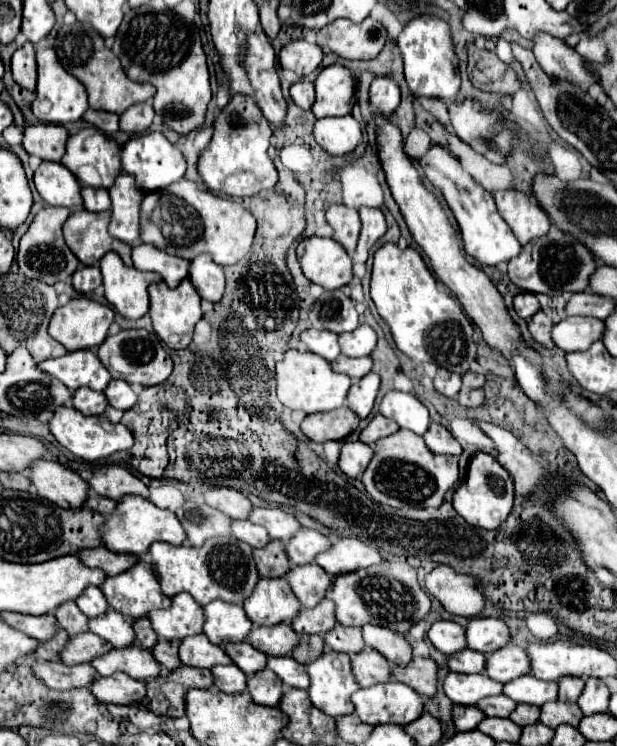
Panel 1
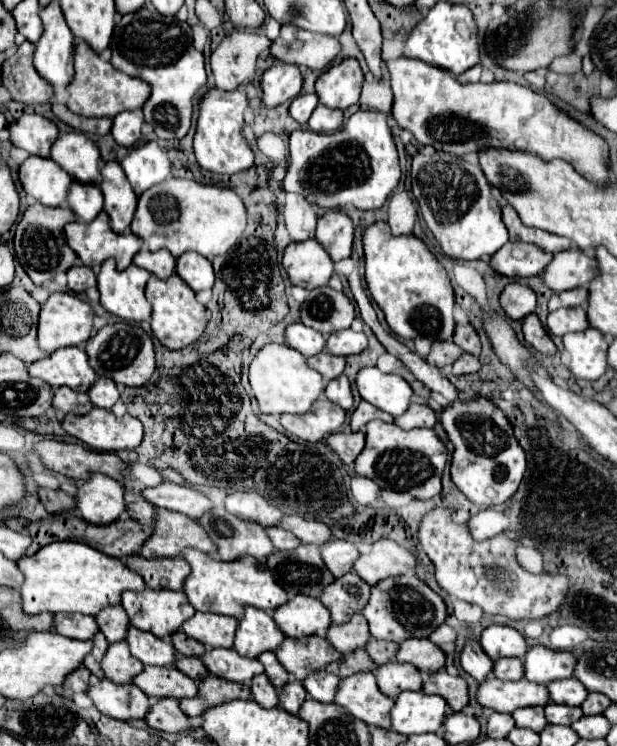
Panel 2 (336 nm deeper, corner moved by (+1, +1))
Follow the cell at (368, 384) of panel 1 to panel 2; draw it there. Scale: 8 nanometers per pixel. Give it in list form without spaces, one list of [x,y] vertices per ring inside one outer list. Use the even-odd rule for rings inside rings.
[[[339,376],[335,380],[331,380],[327,386],[325,386],[325,396],[341,406],[343,410],[349,410],[353,406],[353,394],[351,394],[351,384],[347,380],[347,376]]]

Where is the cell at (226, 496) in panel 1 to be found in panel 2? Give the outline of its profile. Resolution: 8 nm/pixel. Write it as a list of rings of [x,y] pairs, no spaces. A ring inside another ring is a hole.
[[[259,492],[229,494],[225,500],[225,508],[237,518],[257,522],[265,528],[277,526],[277,522],[281,522],[281,518],[283,518],[283,512],[277,510],[275,506],[271,506]]]

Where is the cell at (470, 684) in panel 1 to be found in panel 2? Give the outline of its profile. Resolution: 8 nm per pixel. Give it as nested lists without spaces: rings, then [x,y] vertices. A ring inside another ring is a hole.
[[[489,676],[479,686],[477,700],[485,708],[511,714],[517,708],[545,706],[549,702],[549,692],[545,690],[545,686],[533,684],[525,678],[519,682],[503,682],[499,678]]]

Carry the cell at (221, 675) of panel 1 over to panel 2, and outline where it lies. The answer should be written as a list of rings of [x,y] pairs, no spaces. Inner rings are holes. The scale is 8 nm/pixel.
[[[259,674],[253,678],[251,692],[253,692],[253,700],[257,704],[261,704],[263,708],[275,708],[277,706],[277,690],[269,682],[267,674]]]

